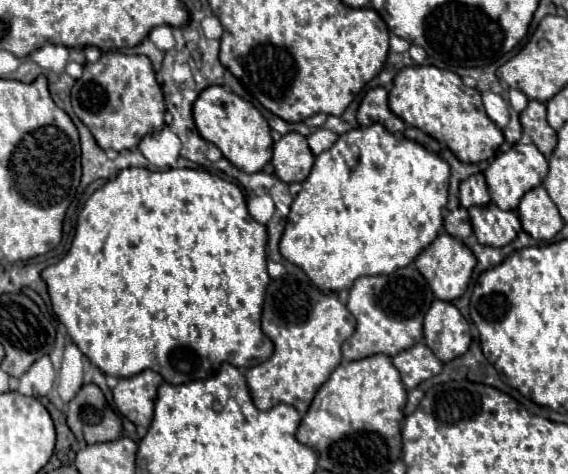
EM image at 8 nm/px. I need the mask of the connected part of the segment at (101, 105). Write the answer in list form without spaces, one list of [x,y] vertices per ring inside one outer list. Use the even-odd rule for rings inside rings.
[[[104,53],[100,61],[86,63],[84,75],[72,87],[70,99],[74,113],[104,151],[134,149],[144,135],[164,127],[164,95],[146,55]]]

